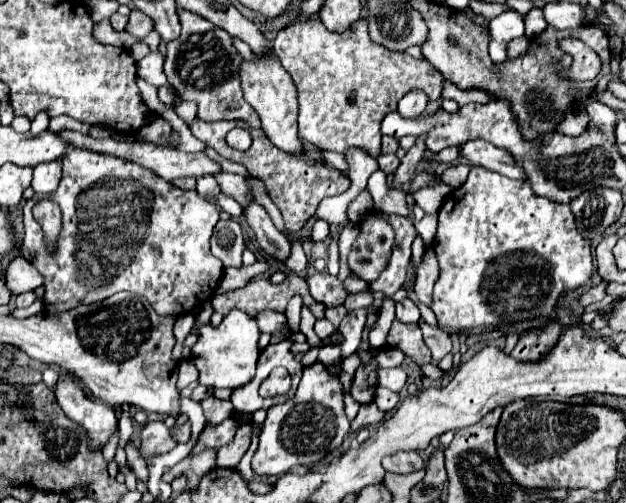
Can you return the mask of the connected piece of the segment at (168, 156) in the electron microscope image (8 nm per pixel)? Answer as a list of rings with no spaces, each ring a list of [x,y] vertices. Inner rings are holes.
[[[60,132],[60,136],[64,136],[64,140],[68,140],[70,144],[74,144],[76,148],[92,148],[92,152],[108,152],[112,156],[120,156],[120,158],[126,158],[126,160],[134,160],[136,164],[140,166],[146,166],[150,170],[154,170],[160,178],[164,180],[176,180],[176,178],[186,178],[186,176],[192,176],[192,178],[200,178],[200,176],[216,176],[222,172],[220,164],[214,162],[210,156],[206,156],[204,152],[198,152],[198,154],[188,154],[188,152],[180,152],[176,150],[174,146],[156,146],[156,144],[150,144],[150,142],[116,142],[112,138],[104,138],[104,140],[96,140],[96,138],[90,138],[86,134],[80,134],[80,132]]]

